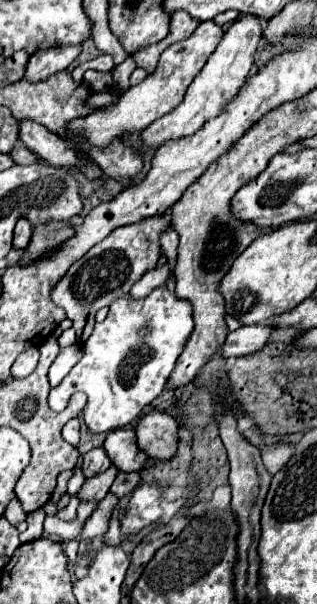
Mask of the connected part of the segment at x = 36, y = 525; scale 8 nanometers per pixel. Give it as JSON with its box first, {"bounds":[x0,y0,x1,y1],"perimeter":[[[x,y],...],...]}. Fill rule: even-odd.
{"bounds":[20,509,44,543],"perimeter":[[[38,509],[34,511],[32,515],[28,515],[26,523],[28,523],[28,529],[24,533],[20,533],[20,541],[22,543],[28,543],[28,541],[34,541],[34,539],[40,539],[42,537],[42,521],[44,521],[44,511]]]}

